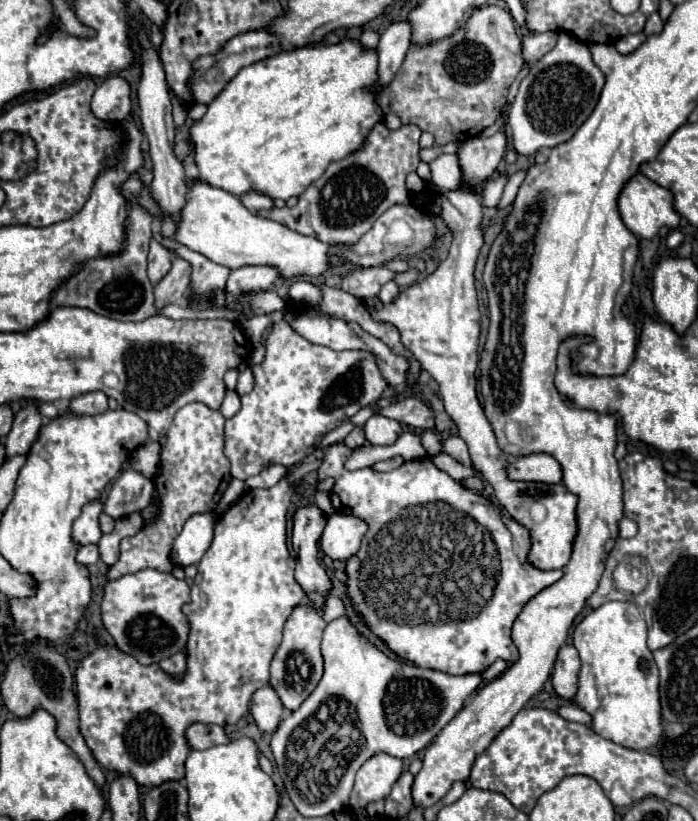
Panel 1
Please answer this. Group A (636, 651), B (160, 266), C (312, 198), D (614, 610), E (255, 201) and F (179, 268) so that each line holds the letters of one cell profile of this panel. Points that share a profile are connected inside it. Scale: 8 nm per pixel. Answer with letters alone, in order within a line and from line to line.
A D
B
C
E
F

